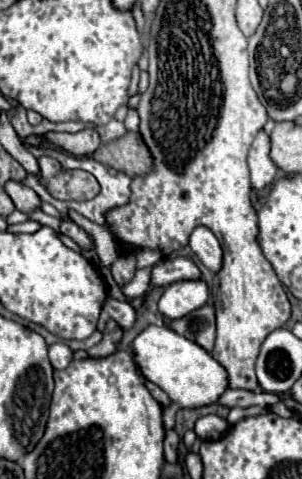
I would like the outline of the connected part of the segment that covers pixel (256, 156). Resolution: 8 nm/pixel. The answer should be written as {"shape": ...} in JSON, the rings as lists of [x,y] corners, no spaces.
{"shape":[[[261,129],[257,137],[253,139],[253,145],[249,149],[249,171],[251,171],[251,185],[255,189],[261,189],[265,185],[271,185],[277,177],[277,165],[273,165],[273,159],[269,157],[269,135]]]}

